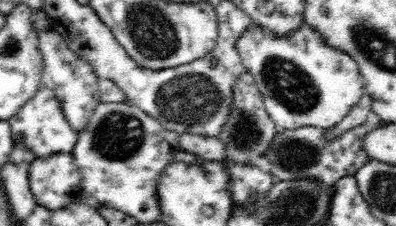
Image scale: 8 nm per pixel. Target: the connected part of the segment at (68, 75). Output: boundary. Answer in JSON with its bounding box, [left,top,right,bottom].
[39,30,99,132]

